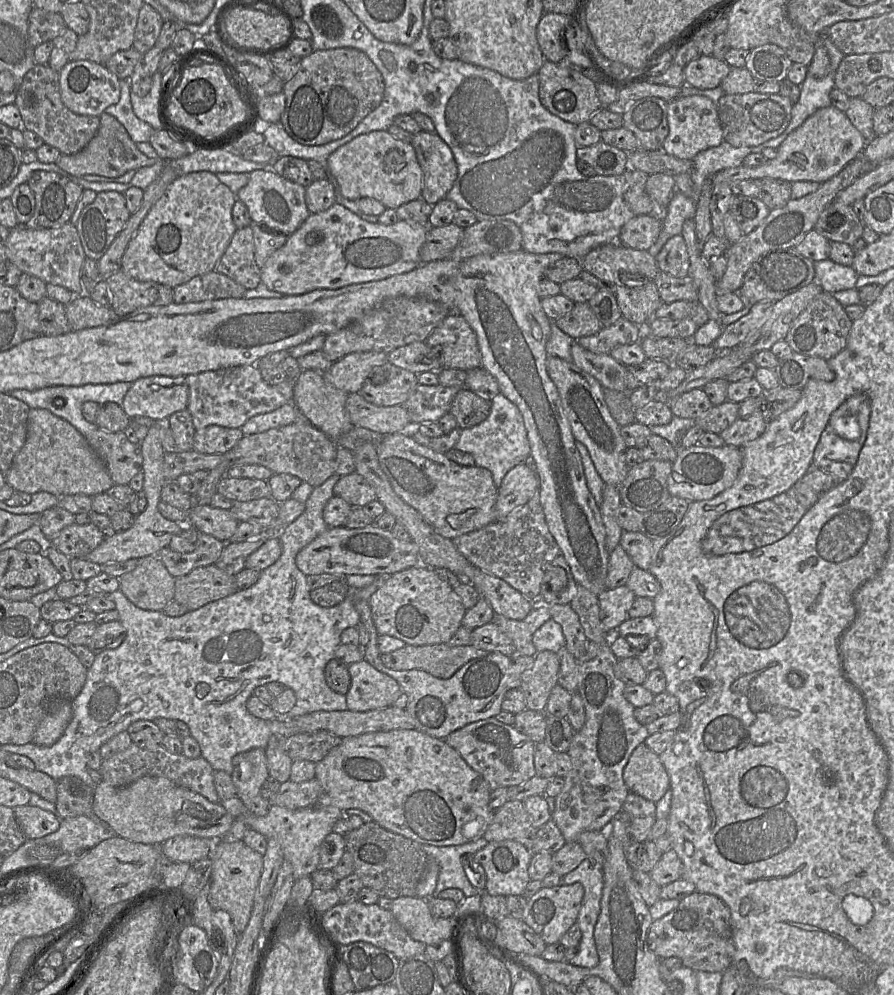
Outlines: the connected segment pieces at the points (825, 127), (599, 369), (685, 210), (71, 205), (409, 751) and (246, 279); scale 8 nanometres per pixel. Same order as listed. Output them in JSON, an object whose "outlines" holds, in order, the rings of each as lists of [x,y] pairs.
{"outlines":[[[[835,106],[817,110],[801,126],[795,129],[777,149],[773,160],[757,167],[739,166],[720,171],[712,176],[714,184],[732,184],[740,180],[775,178],[794,183],[814,181],[820,184],[838,174],[848,163],[861,156],[867,141],[850,122],[844,112]]],[[[574,340],[571,360],[581,370],[594,377],[603,389],[627,392],[626,367],[609,354],[592,353]]],[[[675,192],[663,220],[660,235],[652,250],[649,250],[654,253],[654,256],[670,238],[682,233],[683,224],[687,219],[694,219],[696,205],[693,199],[680,192]]],[[[44,170],[34,171],[27,184],[35,197],[34,214],[24,225],[30,229],[59,228],[70,222],[84,191],[68,177]]],[[[417,729],[377,731],[343,738],[320,762],[315,777],[322,787],[316,806],[335,806],[345,812],[360,809],[383,828],[422,845],[454,846],[483,838],[494,811],[489,807],[491,789],[484,777],[470,767],[445,739]]],[[[252,226],[237,229],[215,272],[224,274],[246,289],[254,289],[261,282],[261,268],[255,261]]]]}

